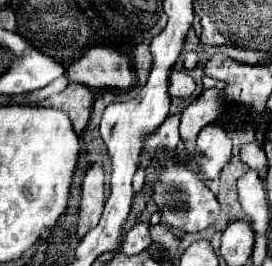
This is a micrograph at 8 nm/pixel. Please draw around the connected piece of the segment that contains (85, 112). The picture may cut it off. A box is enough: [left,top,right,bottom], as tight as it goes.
[39,83,93,135]

